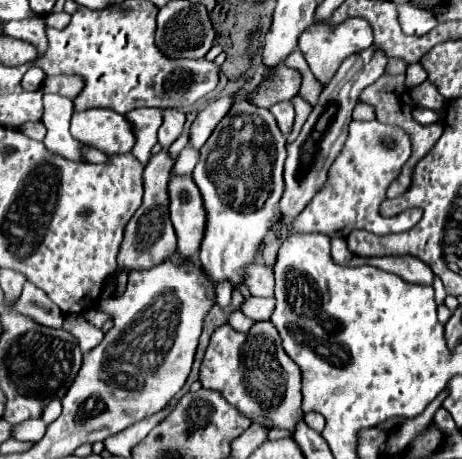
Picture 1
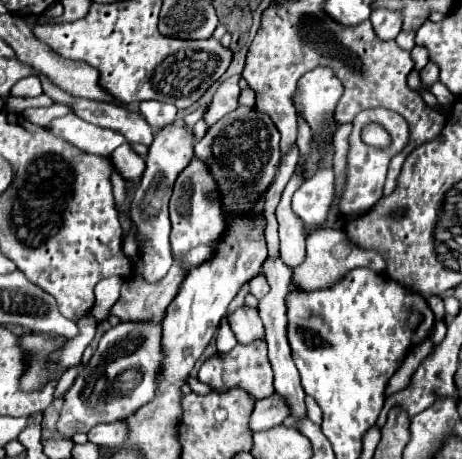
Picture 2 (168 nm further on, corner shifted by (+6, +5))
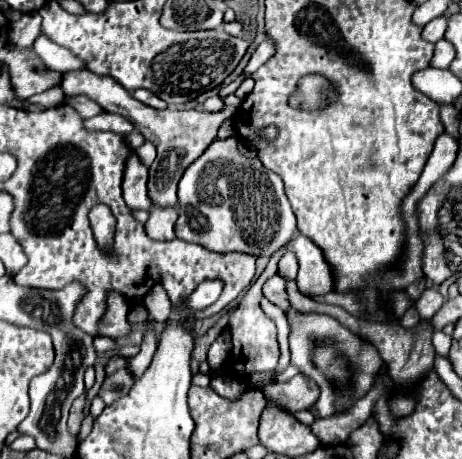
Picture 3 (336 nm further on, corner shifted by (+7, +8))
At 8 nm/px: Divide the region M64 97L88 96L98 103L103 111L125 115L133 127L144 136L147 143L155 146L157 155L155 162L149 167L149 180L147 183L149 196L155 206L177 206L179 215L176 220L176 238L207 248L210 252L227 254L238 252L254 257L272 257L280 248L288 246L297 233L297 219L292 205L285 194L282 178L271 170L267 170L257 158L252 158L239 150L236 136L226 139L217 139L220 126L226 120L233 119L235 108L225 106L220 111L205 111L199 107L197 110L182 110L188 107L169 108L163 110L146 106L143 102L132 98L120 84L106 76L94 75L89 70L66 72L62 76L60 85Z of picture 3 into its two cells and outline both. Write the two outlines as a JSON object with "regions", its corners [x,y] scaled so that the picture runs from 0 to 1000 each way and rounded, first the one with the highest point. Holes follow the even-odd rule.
{"regions":[[[[190,150],[143,157],[134,166],[130,190],[139,198],[141,216],[173,207],[190,209],[190,214],[212,224],[223,242],[260,248],[260,253],[271,251],[271,257],[288,270],[288,277],[303,288],[303,294],[312,296],[318,312],[335,318],[340,338],[335,353],[323,364],[318,405],[327,436],[342,451],[383,447],[385,399],[403,366],[433,342],[459,309],[465,309],[481,268],[504,259],[509,246],[504,231],[487,231],[485,237],[468,244],[450,244],[431,233],[424,233],[426,240],[394,240],[407,233],[366,235],[361,231],[353,240],[342,240],[286,214],[284,203],[277,203],[260,183],[253,183],[247,172],[203,163],[203,157],[193,157]]],[[[496,296],[489,303],[465,303],[465,309],[455,314],[452,322],[446,322],[433,342],[429,342],[398,375],[390,397],[385,399],[383,412],[383,451],[387,453],[387,468],[381,479],[379,508],[381,519],[390,523],[400,523],[400,527],[411,527],[418,532],[429,532],[439,540],[448,540],[455,549],[468,549],[470,553],[491,553],[496,549],[515,549],[526,553],[537,553],[550,560],[556,558],[578,558],[589,560],[595,549],[602,549],[606,540],[623,536],[628,527],[639,519],[643,508],[643,477],[636,466],[632,447],[623,438],[623,429],[617,423],[617,405],[613,401],[610,388],[587,370],[578,370],[569,357],[565,357],[556,344],[545,344],[517,327],[517,312],[513,312],[511,296]]]]}

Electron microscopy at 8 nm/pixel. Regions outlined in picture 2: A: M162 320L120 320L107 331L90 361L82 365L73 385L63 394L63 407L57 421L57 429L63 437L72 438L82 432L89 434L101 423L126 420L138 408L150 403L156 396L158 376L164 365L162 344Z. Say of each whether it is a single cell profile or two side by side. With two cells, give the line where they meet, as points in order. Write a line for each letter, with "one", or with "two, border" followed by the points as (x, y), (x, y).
A: one

